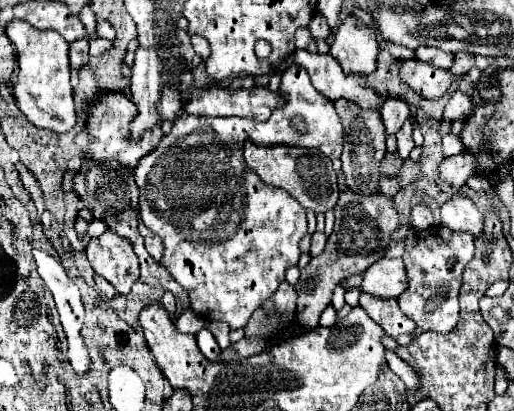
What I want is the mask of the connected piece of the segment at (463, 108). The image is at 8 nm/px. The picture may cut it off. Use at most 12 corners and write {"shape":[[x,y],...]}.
{"shape":[[458,87],[450,97],[444,119],[456,121],[470,113],[466,87]]}

